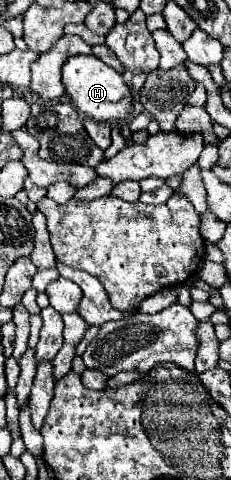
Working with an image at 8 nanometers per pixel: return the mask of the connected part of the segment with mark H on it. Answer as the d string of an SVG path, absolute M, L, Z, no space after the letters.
M73 56L63 66L63 86L75 108L93 120L123 120L131 108L131 92L121 74L95 56Z

